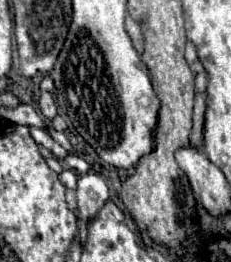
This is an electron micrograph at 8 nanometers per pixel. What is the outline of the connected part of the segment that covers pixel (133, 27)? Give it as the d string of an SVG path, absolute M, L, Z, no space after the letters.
M126 17L126 31L128 31L128 35L132 37L132 43L134 43L134 47L136 47L136 51L138 53L142 53L142 49L144 49L144 37L142 37L142 29L140 29L140 25L132 19L132 17Z

